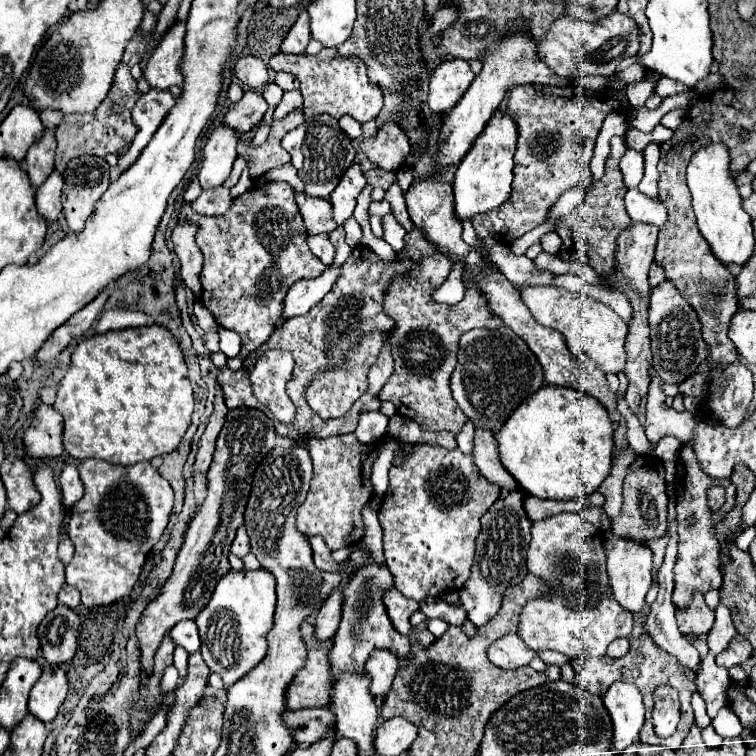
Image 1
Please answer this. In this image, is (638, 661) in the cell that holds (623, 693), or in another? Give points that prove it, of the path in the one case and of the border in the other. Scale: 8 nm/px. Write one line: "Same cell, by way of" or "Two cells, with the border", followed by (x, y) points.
Two cells, with the border (603, 697), (608, 688), (616, 682), (634, 684), (640, 690), (645, 706), (645, 722), (640, 732), (639, 743)

